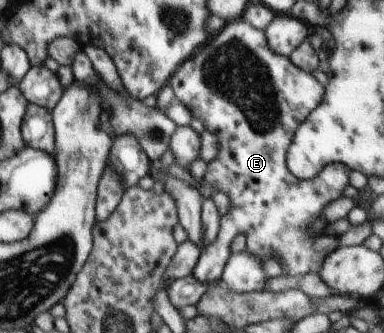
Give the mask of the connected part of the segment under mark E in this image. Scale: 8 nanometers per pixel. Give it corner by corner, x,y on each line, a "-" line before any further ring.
242,18
229,21
225,24
224,30
218,34
213,34
209,41
195,51
193,56
189,57
185,64
182,64
177,70
177,74
168,80
168,84
173,89
175,94
174,99
182,102
190,111
195,119
199,119
206,128
207,131
211,131
217,134
220,142
220,152
217,153
217,158
212,160
207,167
205,173
205,183
200,184
200,193
203,199
211,199
213,192
223,192
227,194
230,200
229,211
225,215
220,215
220,234
217,238
205,249
202,249
199,260
194,266
192,274
204,283
212,283
217,279
222,278
224,266
226,265
227,256
230,252
230,243
238,235
242,234
246,238
246,250
255,257
261,259
274,258
280,263
285,275
304,275
307,273
318,274
322,267
323,261
328,254
331,254
337,247
340,246
340,236
330,235
324,233
326,228
329,226
327,221
324,221
321,216
322,209
333,201
343,197
343,190
349,186
349,173
350,168
346,167
343,163
331,163
325,168
321,169
317,176
310,179
298,179
293,173
290,172
286,165
286,152
289,146
291,146
295,131
301,126
301,123
311,114
314,108
319,106
319,103
323,100
324,87
315,79
315,77
303,69
300,69
297,65
294,65
289,57
278,55
274,53
268,45
266,34
264,30
255,28
252,24
247,24

